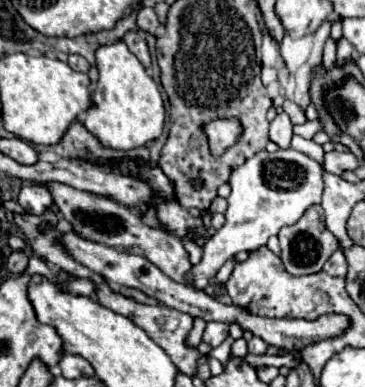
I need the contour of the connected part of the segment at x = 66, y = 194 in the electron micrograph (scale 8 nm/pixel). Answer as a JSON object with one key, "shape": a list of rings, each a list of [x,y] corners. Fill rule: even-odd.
{"shape":[[[48,183],[46,187],[52,191],[52,197],[64,219],[68,219],[74,225],[74,231],[80,237],[96,243],[104,243],[108,247],[138,245],[144,251],[144,257],[152,261],[164,275],[168,275],[178,283],[184,283],[184,275],[190,271],[192,265],[190,265],[188,251],[184,249],[182,241],[176,235],[170,235],[162,229],[150,229],[140,221],[140,217],[130,207],[114,199],[106,199],[102,195],[96,197],[94,193],[86,193],[86,191],[76,191],[74,187],[64,187],[64,183]]]}

